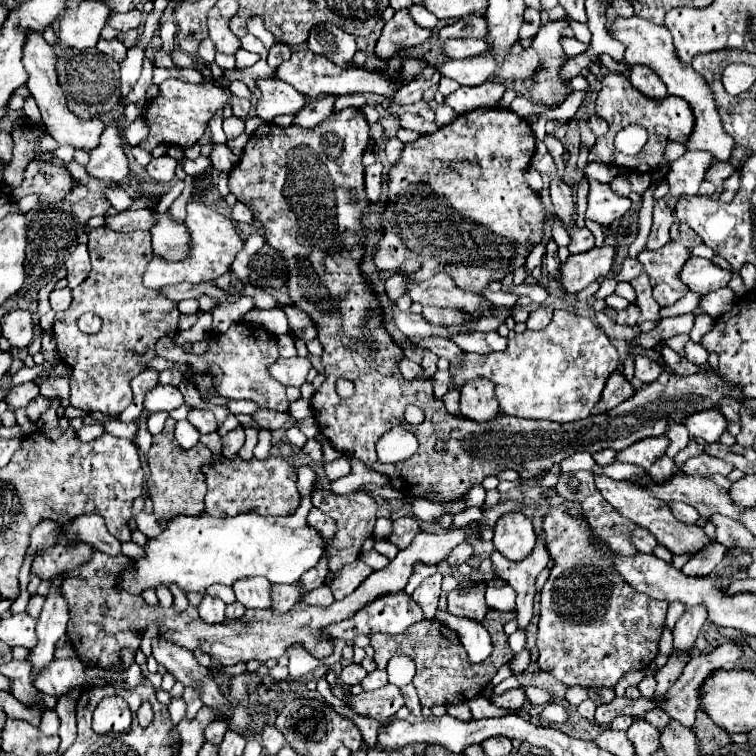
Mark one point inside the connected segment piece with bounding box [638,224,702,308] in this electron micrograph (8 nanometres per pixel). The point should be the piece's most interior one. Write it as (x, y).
(663, 265)

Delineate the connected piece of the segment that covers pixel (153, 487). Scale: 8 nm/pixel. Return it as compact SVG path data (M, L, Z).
M168 418L166 424L164 424L164 430L156 436L152 436L152 448L148 452L148 470L150 470L150 476L148 476L148 496L150 500L154 502L154 516L160 524L166 524L170 518L174 516L200 516L204 512L204 496L206 496L206 474L202 474L202 466L210 466L210 460L212 460L212 454L210 450L204 446L204 444L198 444L190 450L182 448L176 438L174 438L174 424L176 420L174 418Z

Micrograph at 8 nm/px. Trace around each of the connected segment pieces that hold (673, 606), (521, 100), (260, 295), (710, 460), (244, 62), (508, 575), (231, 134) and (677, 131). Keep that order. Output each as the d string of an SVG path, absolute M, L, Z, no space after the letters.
M670 602L670 606L668 606L668 618L666 618L666 628L674 630L678 618L684 614L684 610L686 610L686 606L682 606L682 602Z
M520 96L517 97L511 104L510 109L518 114L521 118L527 118L531 114L540 114L546 110L553 110L557 108L558 104L550 106L542 106L542 104L534 104L529 99Z
M246 288L244 290L244 294L248 294L248 296L252 296L254 298L254 306L256 308L274 308L276 306L276 300L270 296L270 294L266 294L264 290L256 290L256 288Z
M708 454L688 458L686 464L684 464L684 472L692 474L692 476L704 476L704 474L714 474L714 472L726 476L732 468L734 466L730 466L728 462L724 462L720 458L714 458L714 456L708 456Z
M240 48L238 52L235 54L236 58L236 69L244 69L247 67L253 66L257 61L260 60L260 56L258 54L248 52L243 48Z
M538 536L536 548L522 562L510 562L502 554L498 554L498 550L492 552L490 560L494 564L498 578L504 578L516 590L516 622L518 630L524 630L534 616L532 608L536 594L534 580L550 560L550 554L546 550L546 540L544 536Z
M230 116L224 120L224 132L226 136L232 140L232 138L238 138L242 132L244 132L244 120L236 118L236 116Z
M608 74L602 80L602 90L598 94L596 100L596 110L598 116L602 116L610 130L604 138L596 140L594 148L588 154L590 162L604 162L604 164L616 164L616 148L612 144L612 136L618 132L618 128L622 124L640 124L648 130L648 142L644 146L644 150L638 154L638 170L640 172L654 172L660 166L664 148L668 142L680 142L684 144L686 138L690 138L690 134L694 132L694 114L690 114L690 106L686 106L686 102L682 102L682 98L674 98L668 96L664 100L650 100L646 96L642 96L624 76L620 74Z

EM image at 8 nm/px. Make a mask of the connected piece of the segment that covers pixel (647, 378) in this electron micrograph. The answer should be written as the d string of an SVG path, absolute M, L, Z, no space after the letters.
M636 356L634 364L636 364L634 378L636 378L638 384L650 384L650 382L654 382L658 378L658 374L662 374L662 368L656 362L652 362L652 360L644 358L644 356Z

